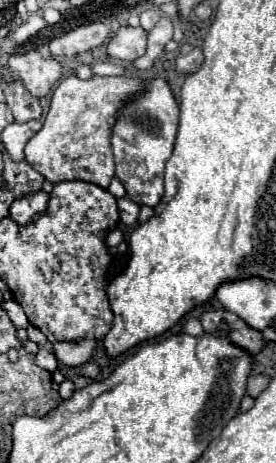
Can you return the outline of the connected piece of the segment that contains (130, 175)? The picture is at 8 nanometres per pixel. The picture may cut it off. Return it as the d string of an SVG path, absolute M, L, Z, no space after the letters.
M163 78L143 82L143 88L133 94L115 116L111 128L111 146L117 166L117 178L125 188L125 198L135 204L155 206L163 196L163 170L173 152L173 142L179 126L179 104L171 86Z

